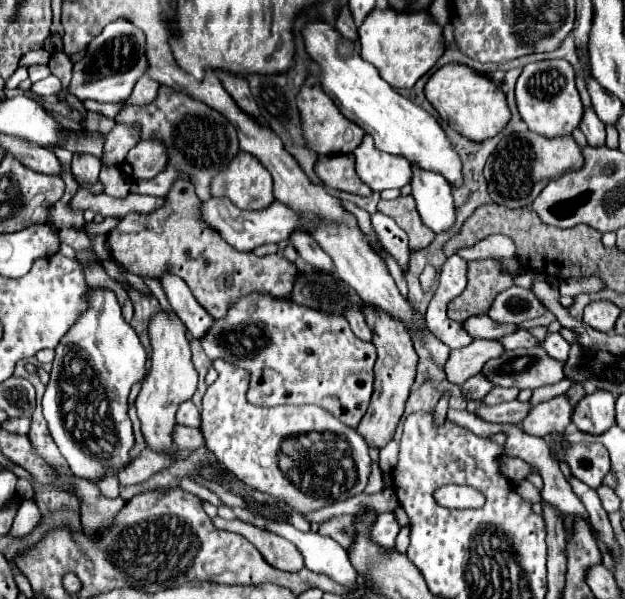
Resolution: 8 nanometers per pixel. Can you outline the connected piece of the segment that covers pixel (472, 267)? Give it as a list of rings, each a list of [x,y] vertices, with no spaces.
[[[471,260],[469,262],[469,282],[463,294],[459,294],[447,306],[447,314],[451,320],[463,322],[473,314],[485,312],[493,298],[513,286],[513,276],[501,270],[501,262],[497,260]]]

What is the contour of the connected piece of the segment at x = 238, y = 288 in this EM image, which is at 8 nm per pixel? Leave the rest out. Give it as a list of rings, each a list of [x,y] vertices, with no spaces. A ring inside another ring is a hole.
[[[177,180],[161,208],[149,214],[131,212],[107,234],[113,258],[119,260],[131,274],[147,274],[151,278],[157,278],[157,274],[163,274],[165,270],[177,274],[185,280],[195,300],[213,318],[225,316],[225,310],[237,298],[255,290],[269,292],[277,298],[289,298],[299,276],[297,266],[279,254],[259,258],[253,252],[235,250],[201,218],[201,204],[203,202],[197,198],[195,186],[191,182]]]

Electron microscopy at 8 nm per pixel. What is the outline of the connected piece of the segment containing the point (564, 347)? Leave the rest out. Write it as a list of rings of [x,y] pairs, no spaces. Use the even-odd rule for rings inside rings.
[[[549,332],[547,338],[545,338],[545,342],[543,342],[543,348],[547,350],[549,356],[565,362],[567,356],[569,356],[569,348],[571,346],[569,346],[569,342],[559,332]]]

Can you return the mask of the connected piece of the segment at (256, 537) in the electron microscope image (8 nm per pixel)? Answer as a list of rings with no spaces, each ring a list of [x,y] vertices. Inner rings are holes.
[[[219,516],[213,518],[213,526],[221,530],[235,530],[237,534],[245,536],[263,556],[265,560],[283,572],[297,572],[303,568],[303,556],[293,546],[293,542],[285,540],[283,536],[277,536],[273,532],[265,532],[261,528],[255,528],[251,524],[245,524],[241,520],[223,520]]]

